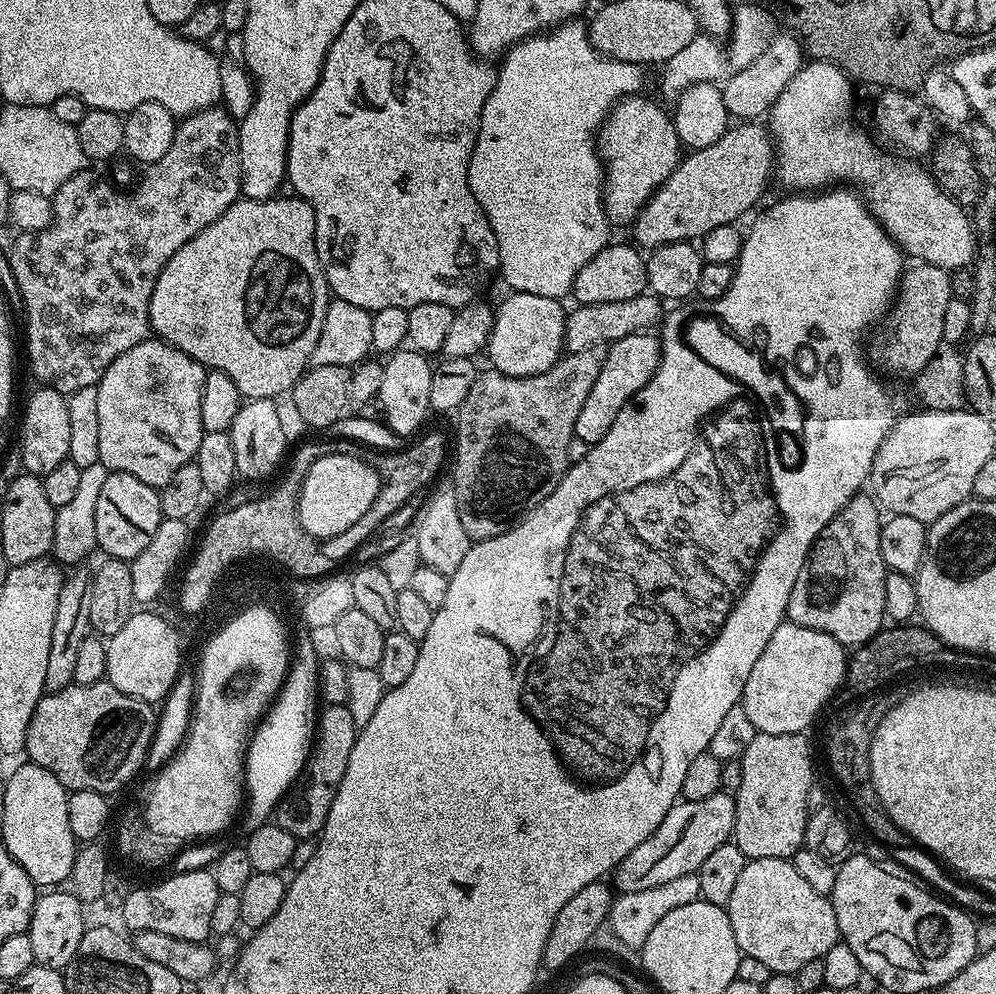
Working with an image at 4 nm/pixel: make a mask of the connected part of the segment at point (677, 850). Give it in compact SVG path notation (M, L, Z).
M723 790L710 794L710 798L701 800L684 800L677 802L662 818L658 830L646 838L614 869L617 893L634 890L650 890L653 886L662 886L674 878L682 878L682 874L697 873L702 862L710 858L718 846L729 843L736 830L736 798L731 792Z

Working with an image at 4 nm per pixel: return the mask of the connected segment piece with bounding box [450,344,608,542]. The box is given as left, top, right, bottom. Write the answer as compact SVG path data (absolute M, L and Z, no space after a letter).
M607 344L586 346L586 350L568 352L542 374L533 376L507 376L495 370L481 371L470 394L454 413L456 419L456 457L451 457L452 480L458 502L458 518L466 529L469 541L489 540L510 530L517 520L524 519L562 482L570 467L568 455L574 445L578 413L606 363Z

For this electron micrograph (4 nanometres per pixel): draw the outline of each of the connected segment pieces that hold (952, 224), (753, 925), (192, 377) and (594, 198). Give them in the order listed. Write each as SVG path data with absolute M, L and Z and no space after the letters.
M827 60L805 63L798 74L790 78L790 86L778 94L778 102L774 102L772 111L766 117L766 127L774 145L775 179L780 179L781 186L788 188L784 190L796 194L811 194L845 182L858 186L869 213L881 224L884 233L899 246L905 257L912 259L913 256L913 261L949 270L969 267L976 258L978 237L965 205L954 202L954 198L946 195L932 177L931 171L925 165L924 168L920 165L923 163L907 155L885 150L875 139L872 141L866 133L859 132L852 125L852 87L854 84L850 77L837 64L829 64Z
M791 859L748 860L726 907L741 953L760 959L765 966L770 966L772 973L795 974L806 962L824 959L830 946L841 943L831 899L812 889L802 874L798 874Z
M159 338L143 340L138 346L130 346L130 350L126 350L126 354L114 358L114 362L110 362L106 374L102 374L100 383L96 385L98 390L98 454L100 455L100 463L105 464L109 472L134 474L134 478L138 478L138 482L146 482L146 486L157 490L164 488L166 482L170 482L172 475L181 466L193 463L198 446L205 434L202 426L202 386L204 385L205 371L206 369L197 360L190 358L190 354L182 354L182 350L178 350L173 344L164 343Z
M580 22L561 24L560 27L553 28L539 36L530 36L520 41L504 53L502 63L504 65L499 65L496 73L494 90L490 98L486 98L486 106L482 110L478 138L468 167L470 190L490 222L490 230L494 230L494 238L498 238L498 254L500 255L498 272L501 277L504 275L505 282L510 286L509 289L512 292L542 294L542 298L560 300L564 298L564 295L567 297L571 293L574 278L578 278L578 270L582 270L582 266L586 266L586 262L590 262L594 254L607 248L610 243L610 237L608 237L610 221L604 212L604 166L600 163L596 133L599 132L600 125L604 123L609 110L616 105L617 100L623 100L624 97L639 93L643 89L640 87L644 84L645 69L638 64L611 60L608 56L603 56L597 48L592 47L588 40L588 29Z

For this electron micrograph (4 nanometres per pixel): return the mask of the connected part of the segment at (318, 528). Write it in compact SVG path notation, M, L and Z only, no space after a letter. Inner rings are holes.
M328 454L326 458L318 458L318 462L310 466L300 487L300 524L317 542L334 538L334 534L342 534L342 530L354 526L354 522L370 510L378 498L379 489L380 475L368 465L367 459L346 454Z

